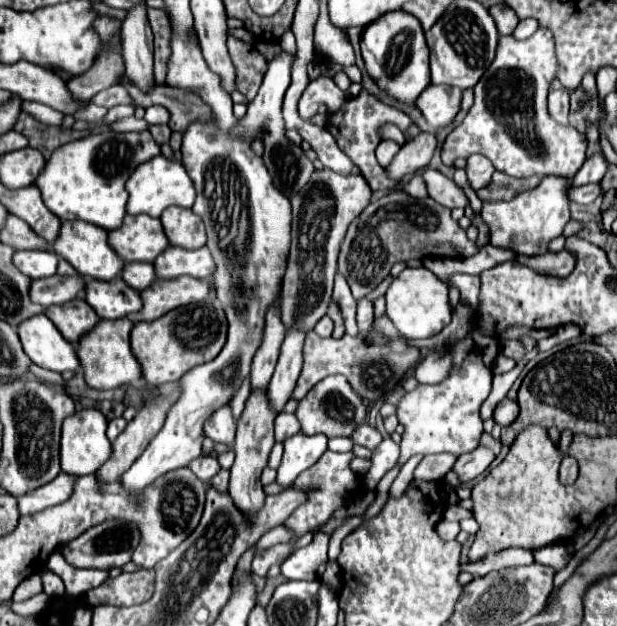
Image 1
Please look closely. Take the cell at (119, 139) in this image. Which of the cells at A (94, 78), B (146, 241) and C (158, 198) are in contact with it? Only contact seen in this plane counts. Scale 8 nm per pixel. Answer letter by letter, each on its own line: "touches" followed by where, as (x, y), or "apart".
A: apart
B: touches (120, 225)
C: touches (130, 177)

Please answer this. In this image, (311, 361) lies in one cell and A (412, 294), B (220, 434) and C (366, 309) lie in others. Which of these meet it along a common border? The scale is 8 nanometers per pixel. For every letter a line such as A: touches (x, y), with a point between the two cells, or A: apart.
A: touches (394, 327)
B: apart
C: touches (369, 328)

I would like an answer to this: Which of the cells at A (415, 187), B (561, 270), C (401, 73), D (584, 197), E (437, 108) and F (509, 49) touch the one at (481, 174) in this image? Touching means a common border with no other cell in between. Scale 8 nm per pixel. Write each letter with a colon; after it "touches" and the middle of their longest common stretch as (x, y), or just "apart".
A: apart
B: apart
C: apart
D: apart
E: apart
F: touches (486, 158)

